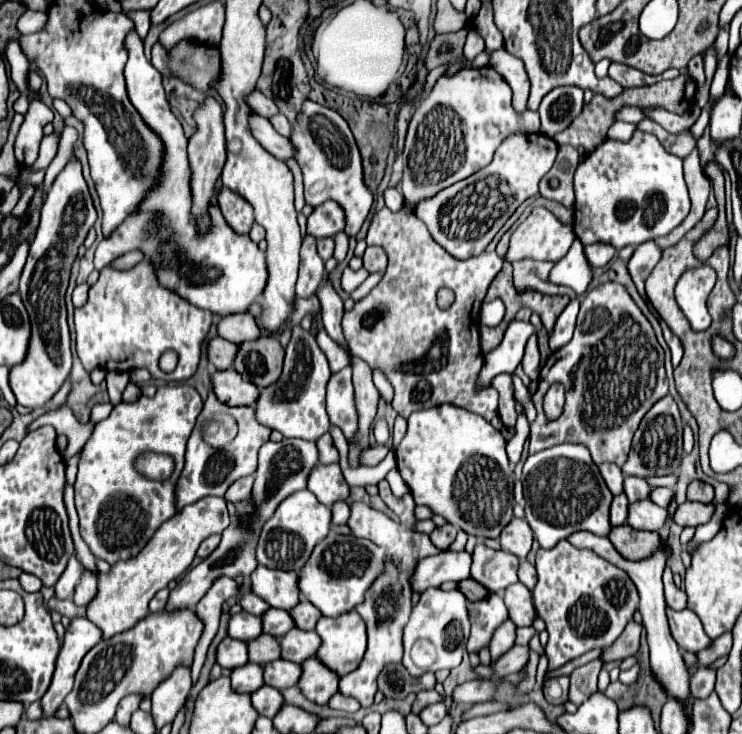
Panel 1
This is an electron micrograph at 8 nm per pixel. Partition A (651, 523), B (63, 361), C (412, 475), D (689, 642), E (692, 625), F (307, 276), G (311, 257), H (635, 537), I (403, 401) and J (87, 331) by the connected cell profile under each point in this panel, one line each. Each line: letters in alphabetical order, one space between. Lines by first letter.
A
B
C
D E
F G
H
I
J

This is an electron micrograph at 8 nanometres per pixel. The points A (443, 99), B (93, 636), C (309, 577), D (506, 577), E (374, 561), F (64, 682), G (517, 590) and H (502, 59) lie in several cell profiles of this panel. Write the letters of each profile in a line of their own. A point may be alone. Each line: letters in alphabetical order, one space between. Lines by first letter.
A
B F
C E
D
G
H

